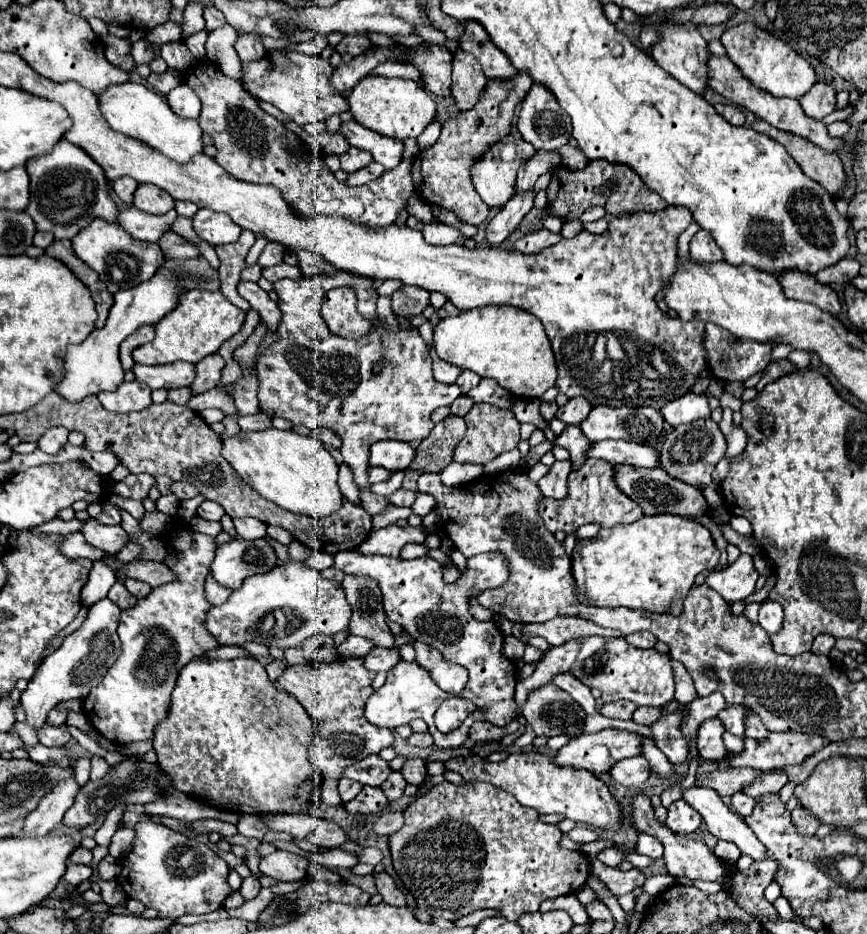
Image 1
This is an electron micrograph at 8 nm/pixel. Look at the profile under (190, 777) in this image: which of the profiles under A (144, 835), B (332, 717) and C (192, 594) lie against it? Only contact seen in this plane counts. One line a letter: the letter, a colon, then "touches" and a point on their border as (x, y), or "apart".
A: apart
B: touches (312, 722)
C: touches (172, 691)

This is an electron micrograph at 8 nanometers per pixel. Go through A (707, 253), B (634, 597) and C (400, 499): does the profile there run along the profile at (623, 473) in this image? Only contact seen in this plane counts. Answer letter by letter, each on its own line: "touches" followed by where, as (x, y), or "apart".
A: apart
B: touches (670, 514)
C: apart

